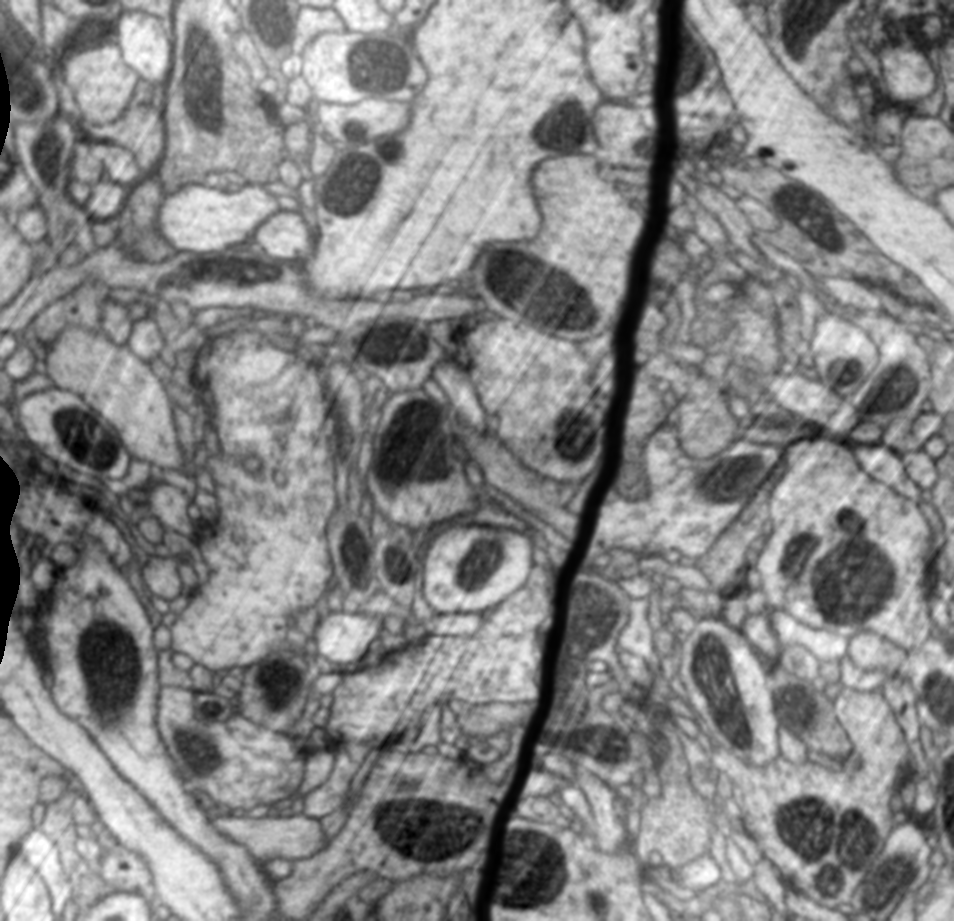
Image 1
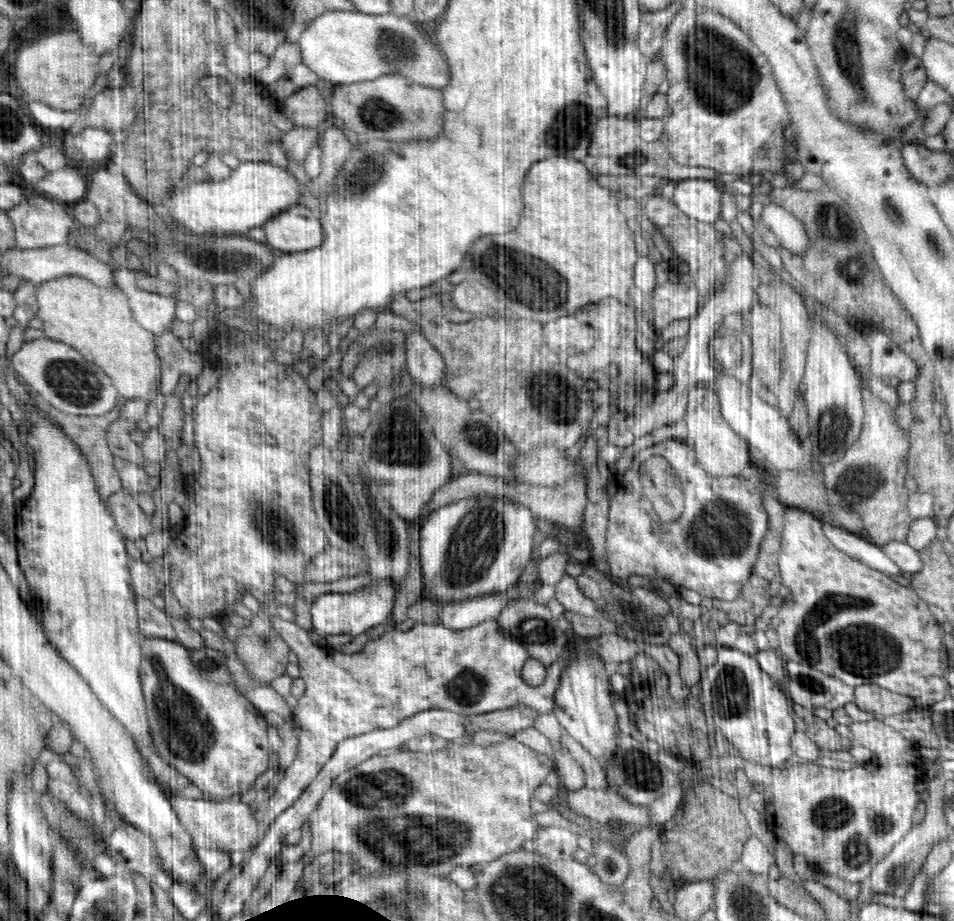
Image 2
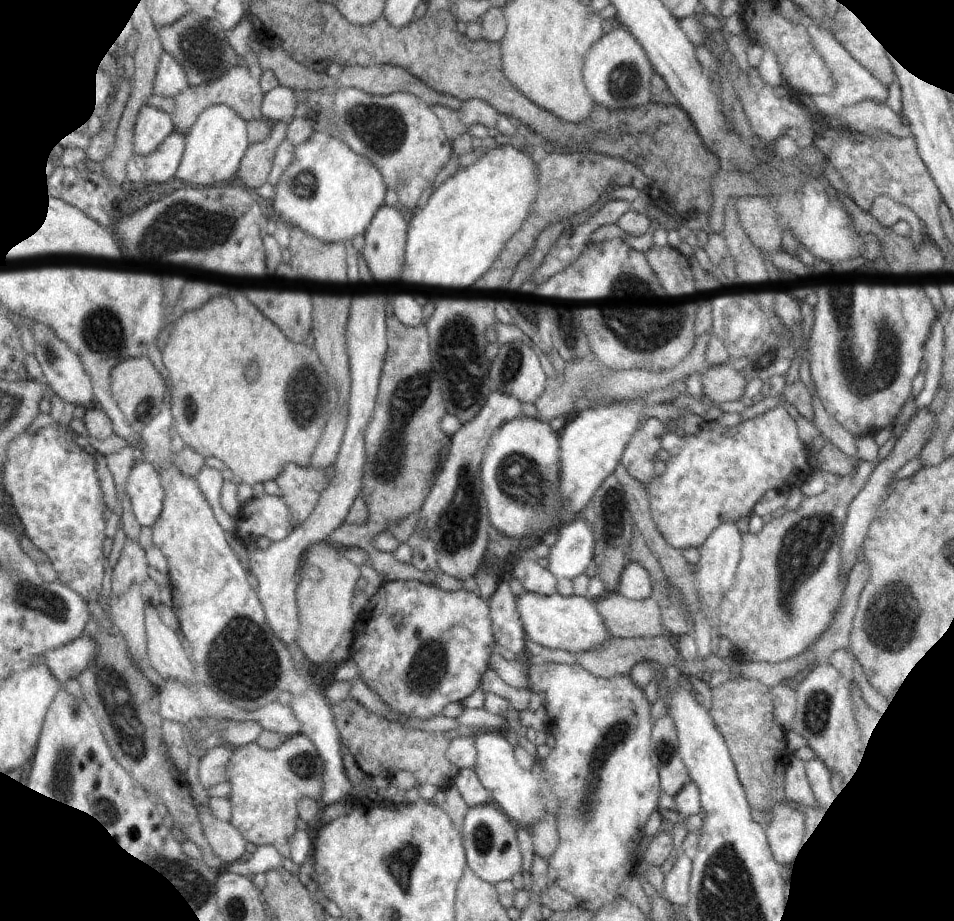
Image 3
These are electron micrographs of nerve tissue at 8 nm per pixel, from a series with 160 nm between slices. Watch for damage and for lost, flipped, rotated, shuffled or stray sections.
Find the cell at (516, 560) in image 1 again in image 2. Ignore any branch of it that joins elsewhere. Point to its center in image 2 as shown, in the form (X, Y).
(471, 550)

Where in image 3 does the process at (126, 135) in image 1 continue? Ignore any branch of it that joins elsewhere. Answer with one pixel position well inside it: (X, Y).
(362, 5)

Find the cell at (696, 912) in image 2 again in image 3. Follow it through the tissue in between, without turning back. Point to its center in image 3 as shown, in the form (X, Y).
(786, 830)

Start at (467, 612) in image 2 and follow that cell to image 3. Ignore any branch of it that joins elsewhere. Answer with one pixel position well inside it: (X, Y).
(572, 554)

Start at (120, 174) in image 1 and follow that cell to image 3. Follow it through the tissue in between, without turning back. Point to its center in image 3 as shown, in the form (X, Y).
(403, 1)

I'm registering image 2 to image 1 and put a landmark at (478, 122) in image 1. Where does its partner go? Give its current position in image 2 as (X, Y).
(489, 124)

